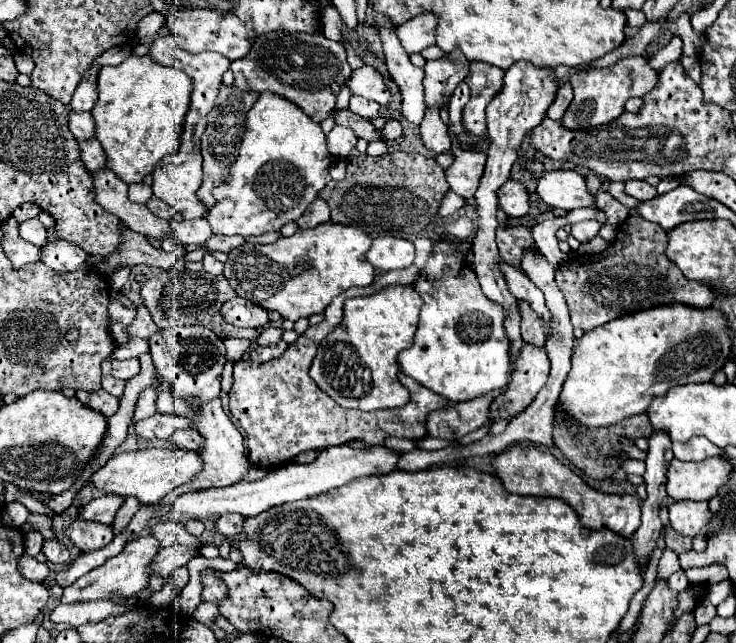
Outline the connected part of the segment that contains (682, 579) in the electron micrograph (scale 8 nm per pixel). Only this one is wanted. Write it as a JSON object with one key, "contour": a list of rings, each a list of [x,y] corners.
{"contour":[[[680,568],[676,574],[672,574],[670,578],[668,578],[668,582],[670,582],[670,588],[674,588],[676,592],[682,592],[682,590],[686,590],[688,586],[690,586],[690,582],[688,582],[688,578],[686,578],[686,572]]]}

